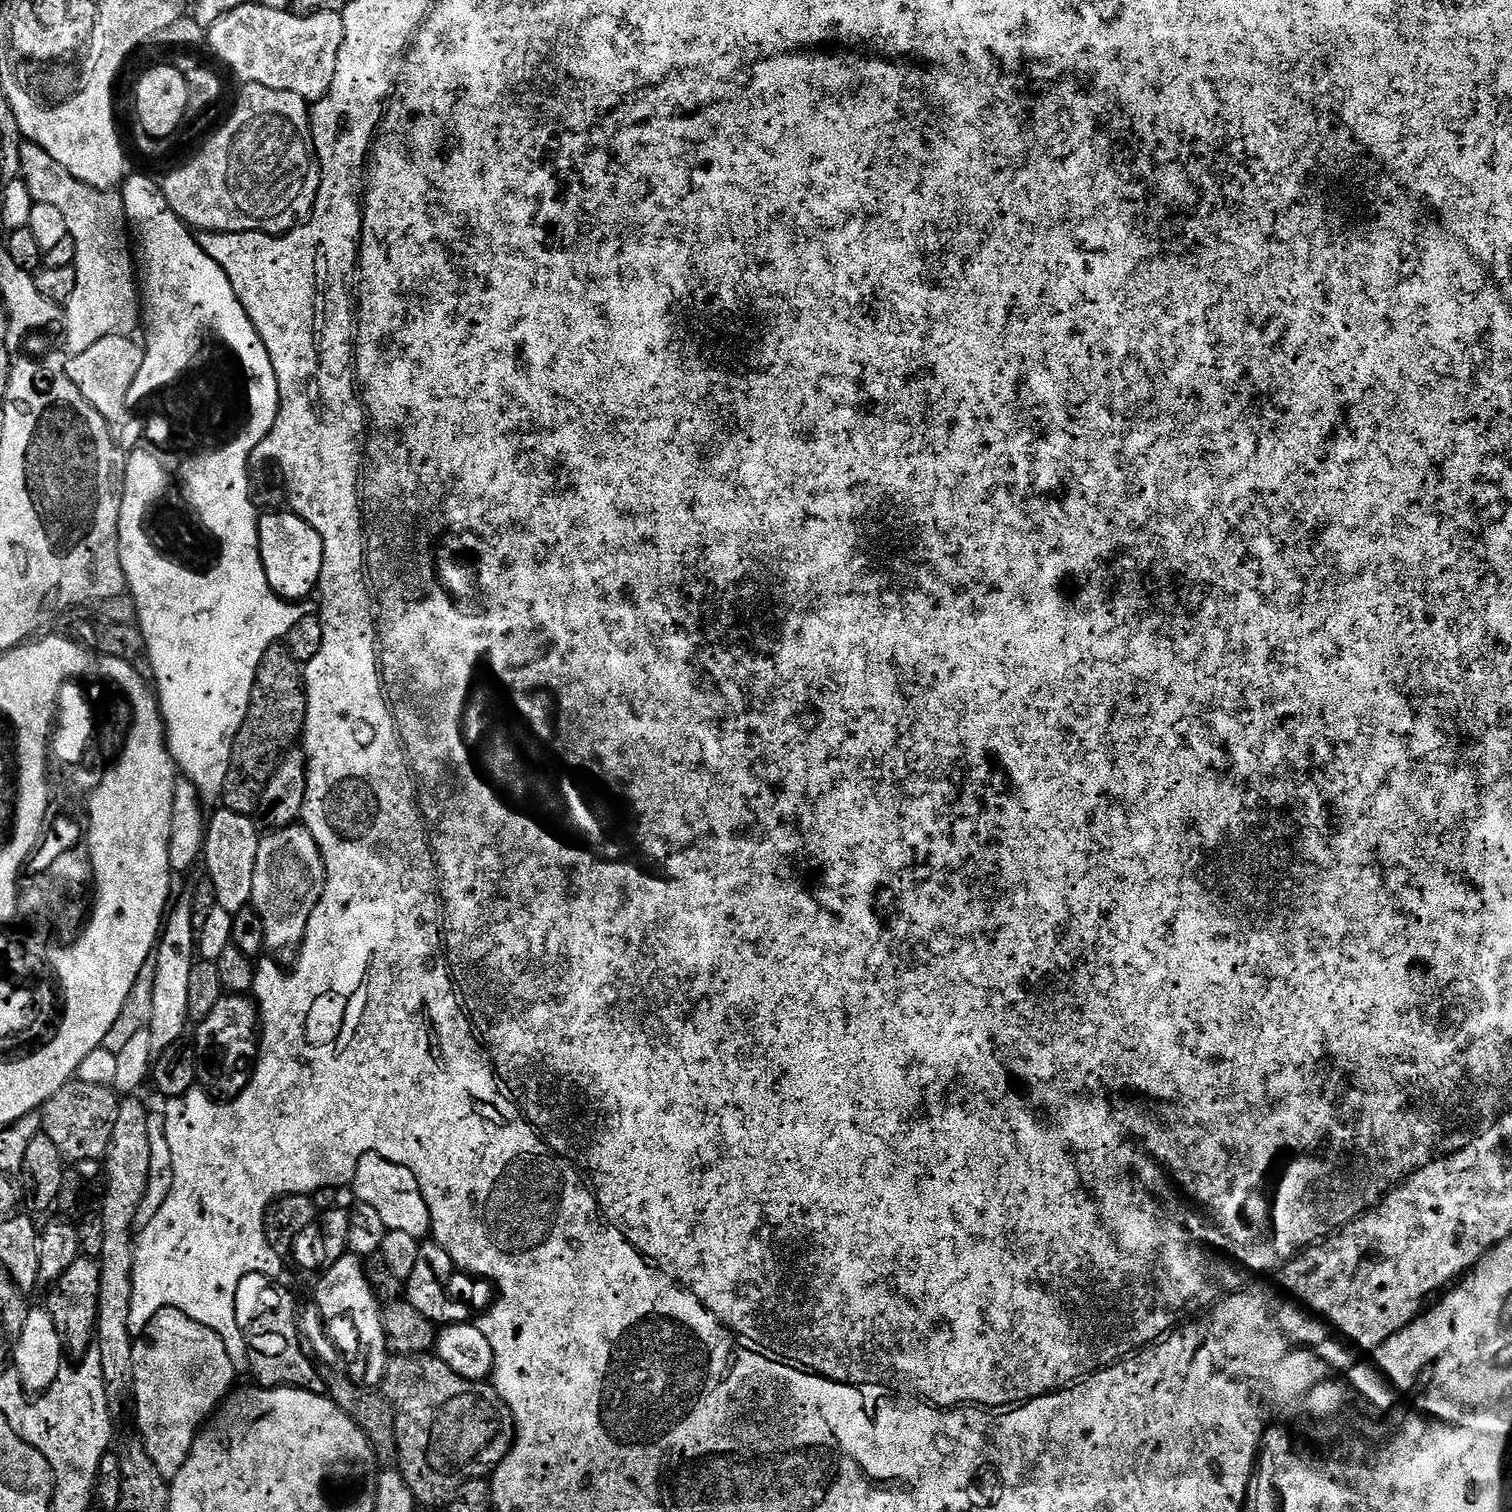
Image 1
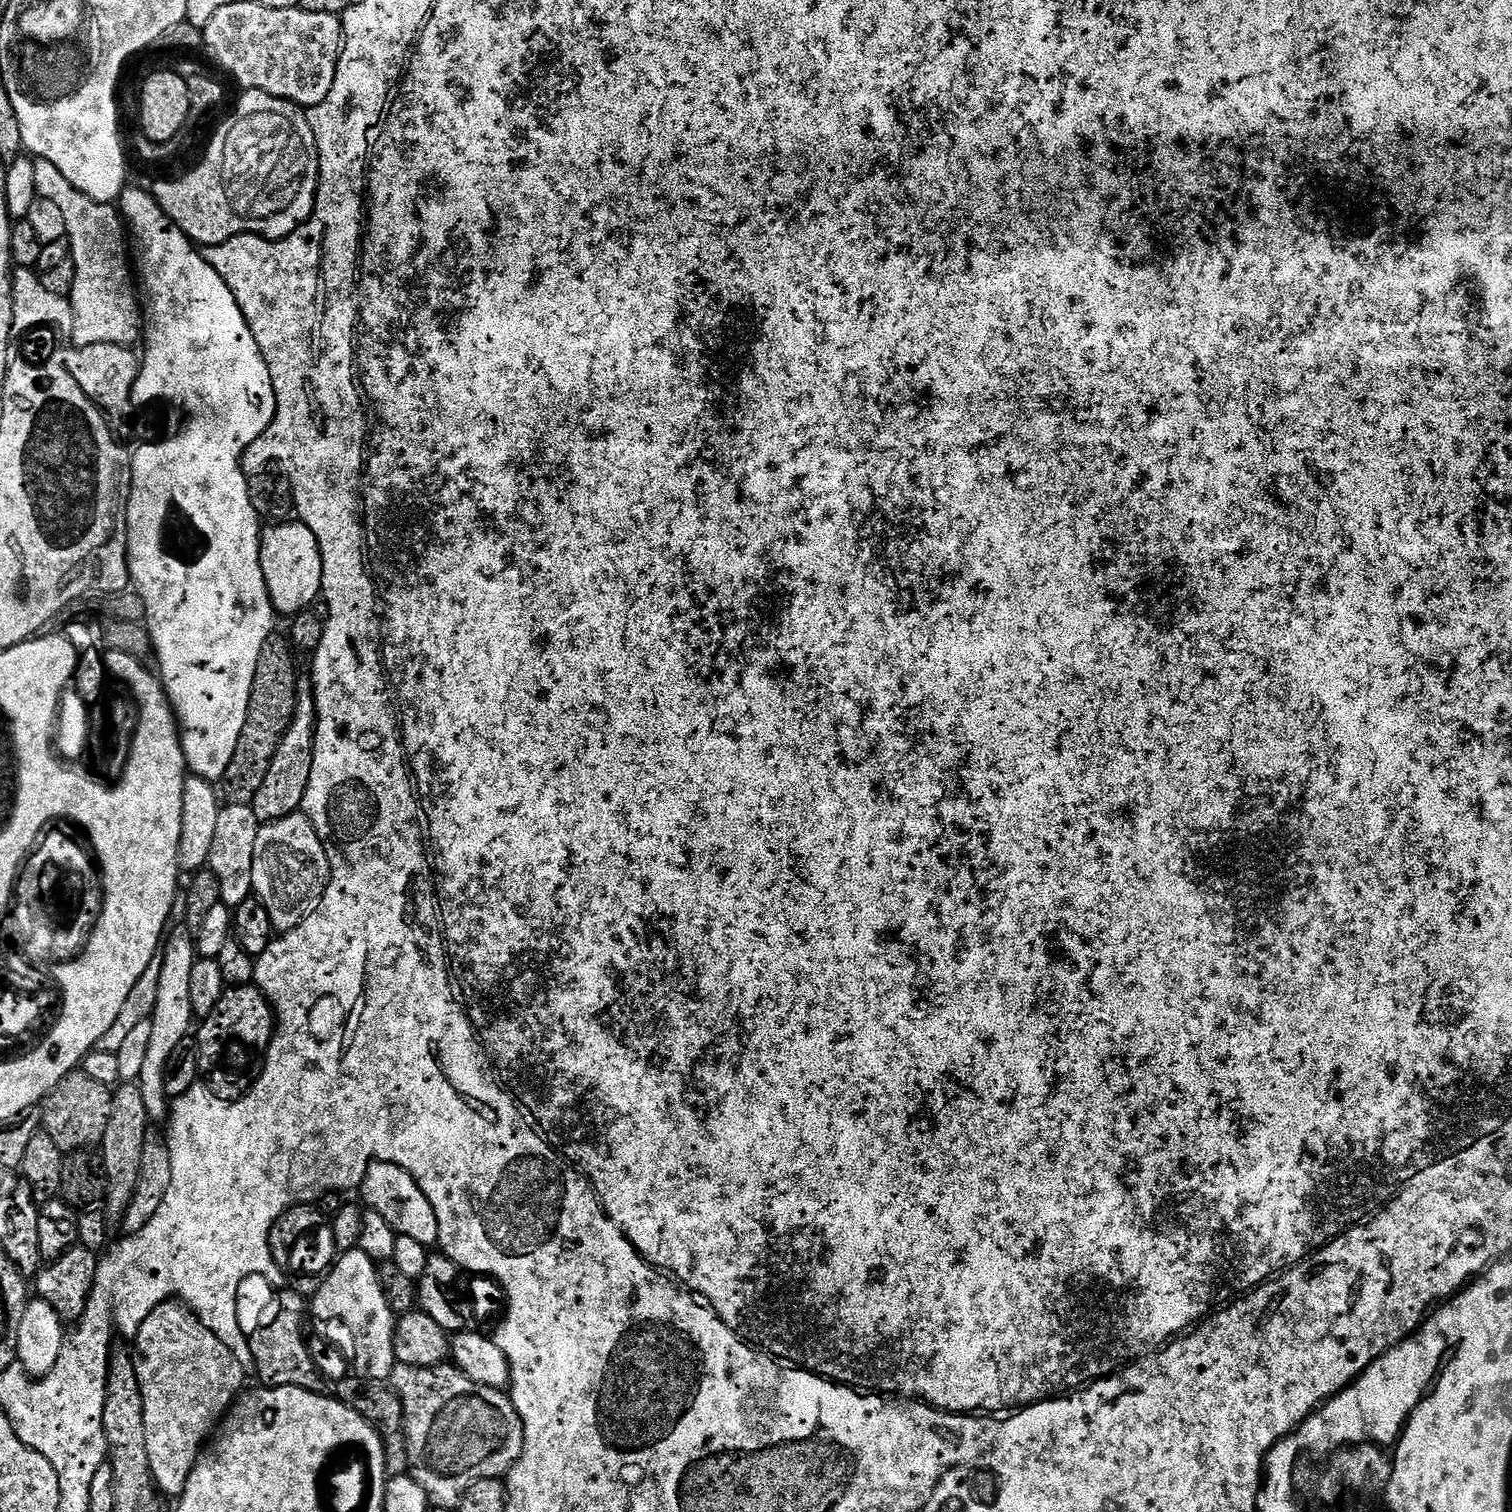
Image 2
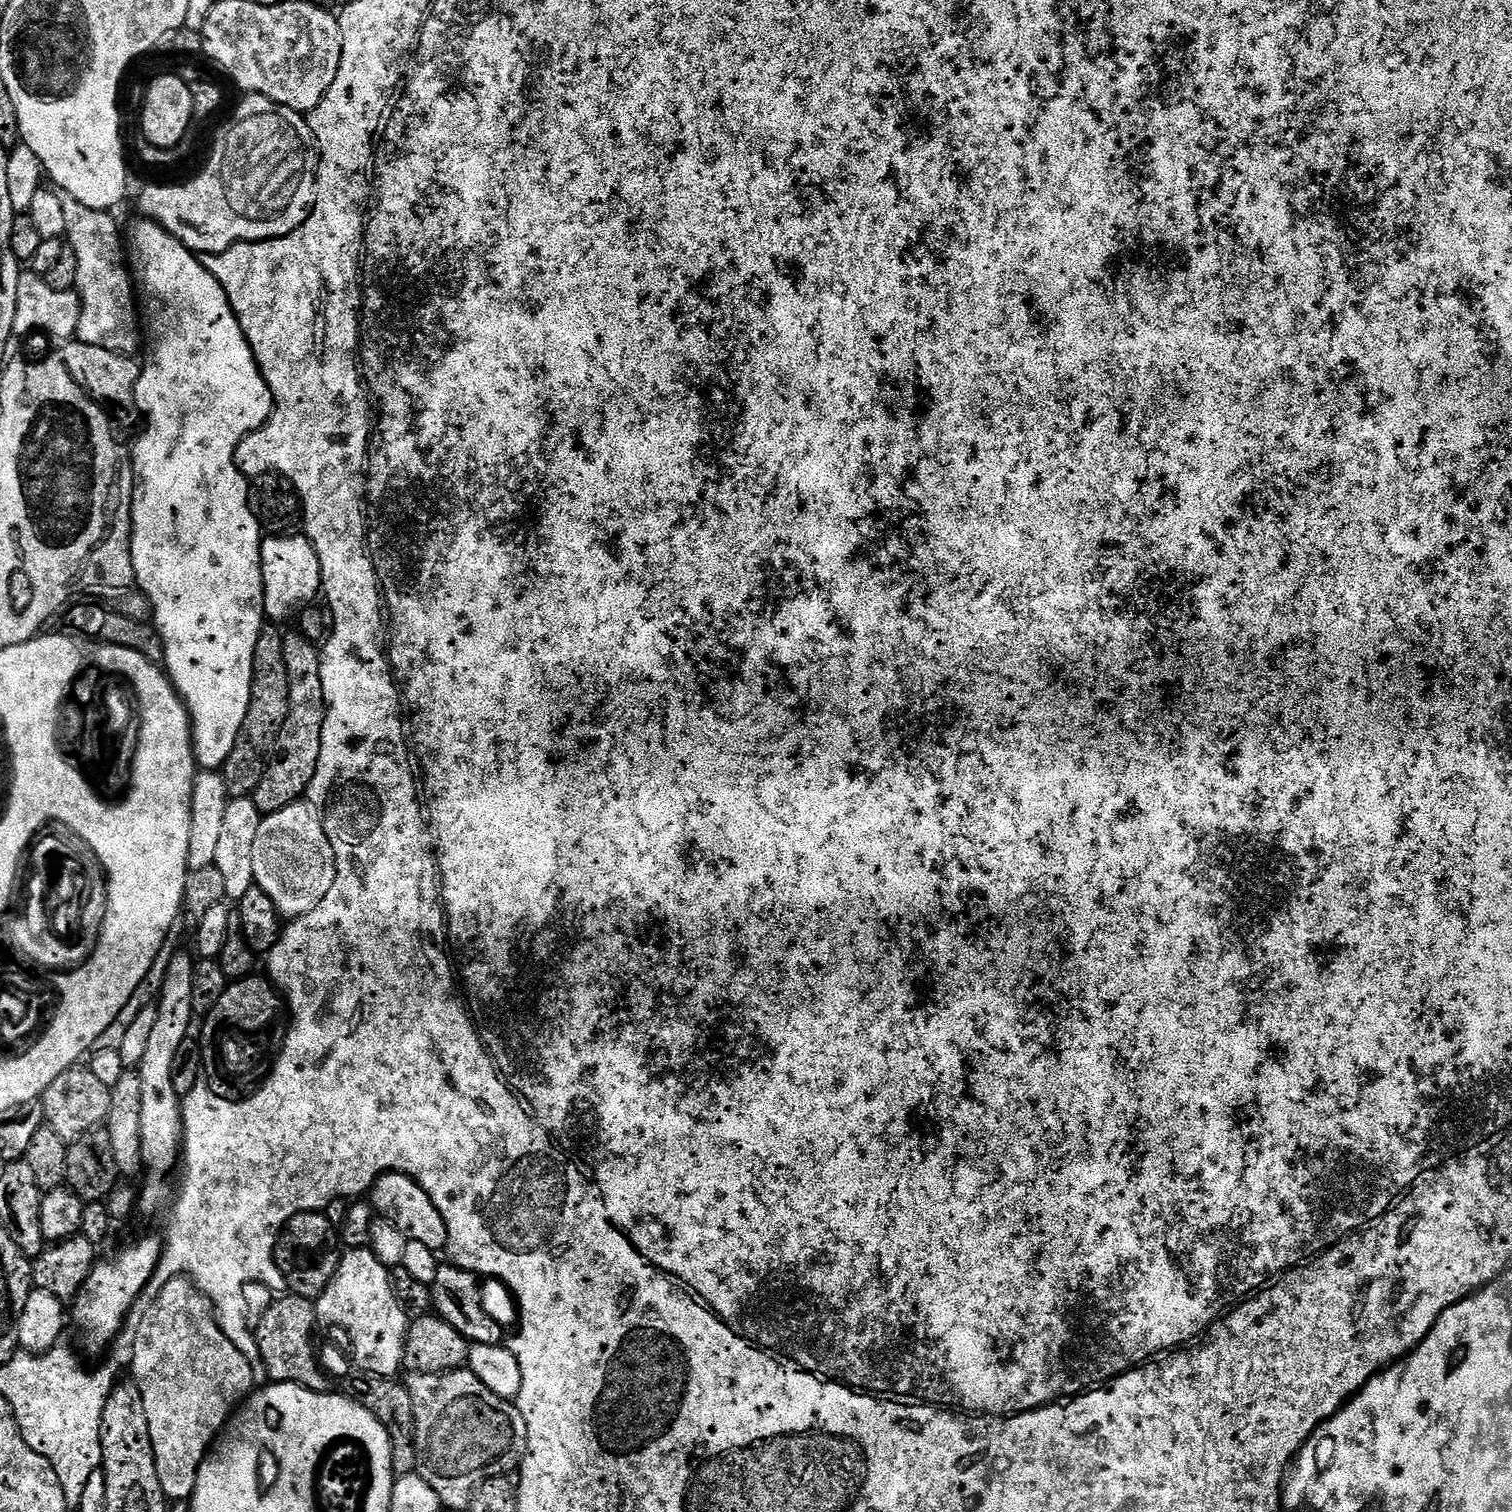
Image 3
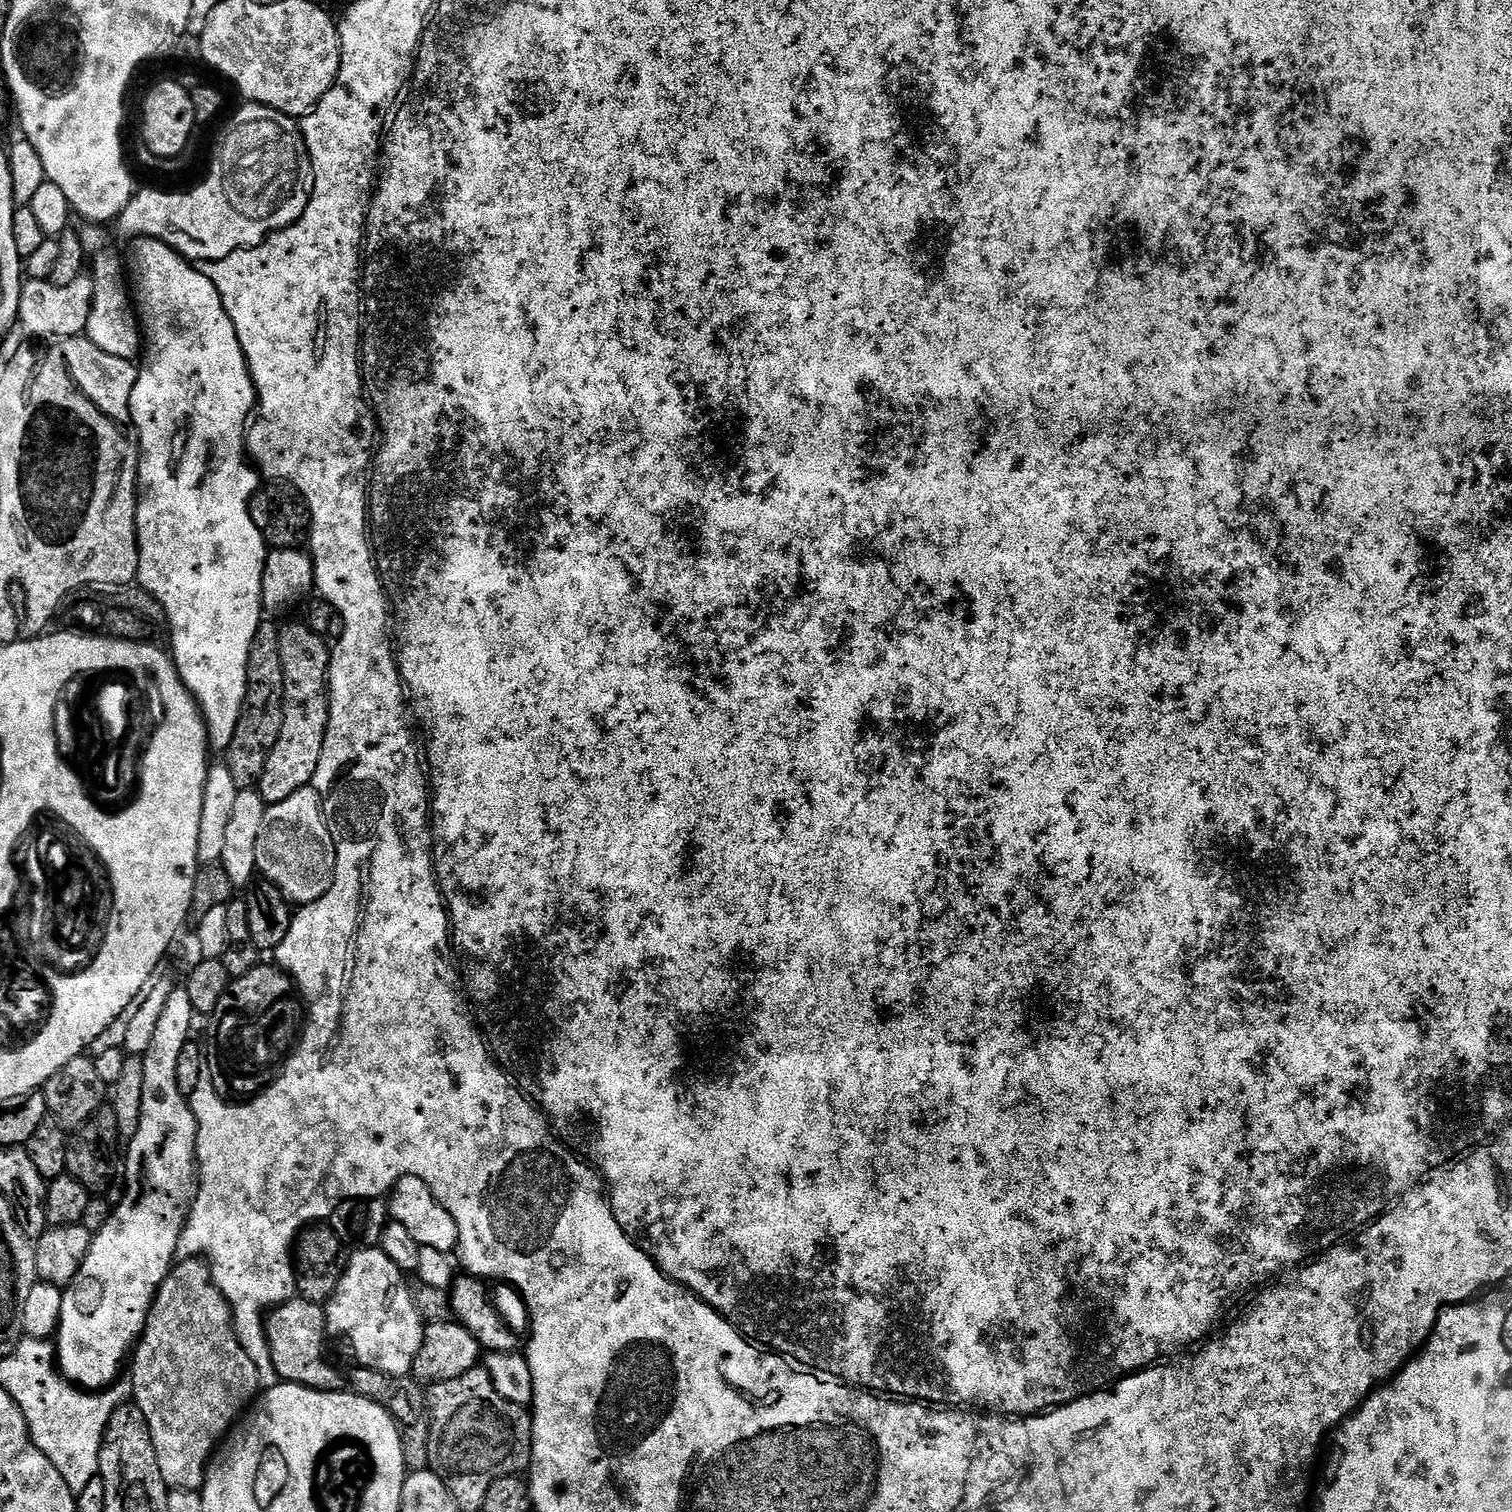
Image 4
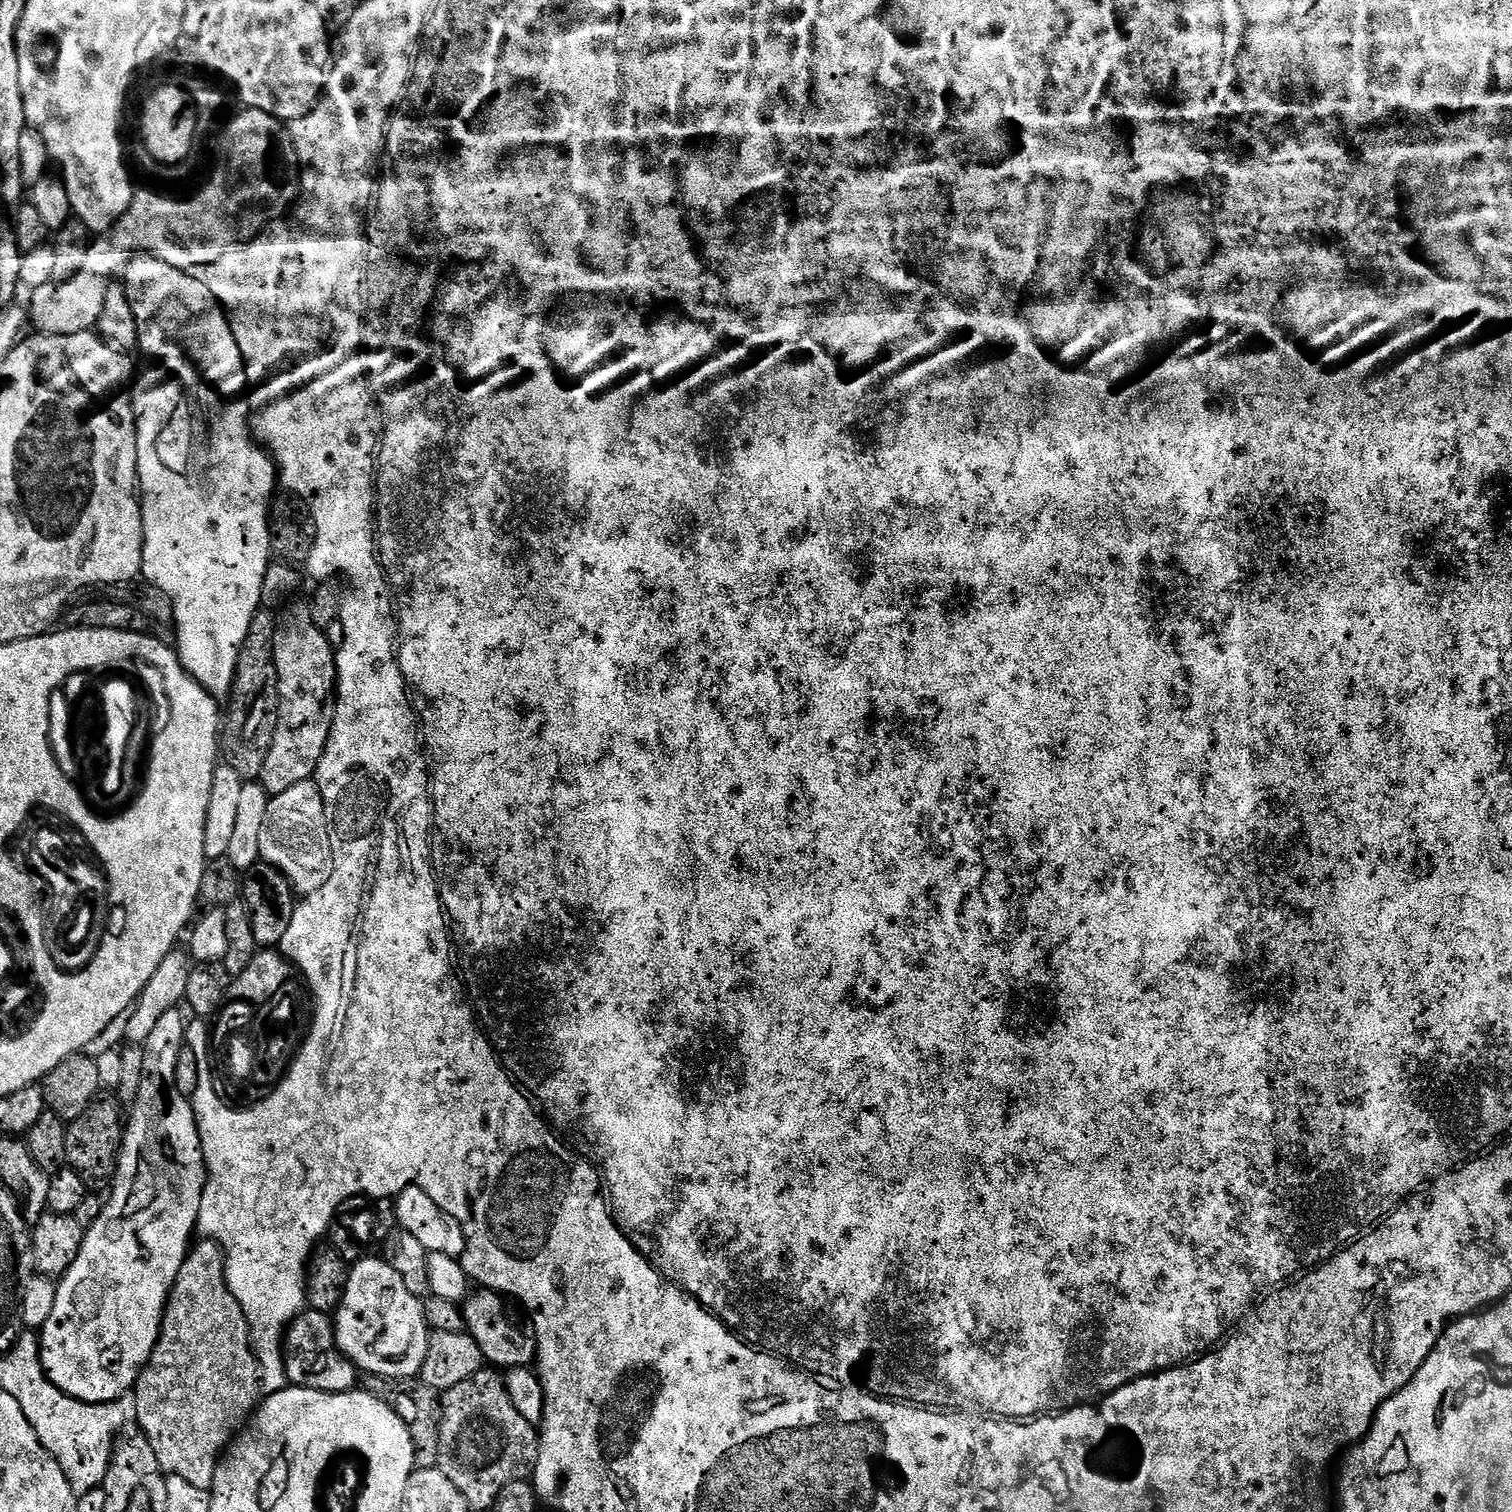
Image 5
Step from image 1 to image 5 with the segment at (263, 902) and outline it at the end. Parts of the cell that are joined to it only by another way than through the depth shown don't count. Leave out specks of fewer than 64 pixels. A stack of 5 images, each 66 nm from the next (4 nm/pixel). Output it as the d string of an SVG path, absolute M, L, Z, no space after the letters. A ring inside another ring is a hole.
M315 779L298 782L298 786L290 786L290 790L269 799L258 846L261 861L282 870L297 893L317 892L330 882L330 874L334 874L334 850Z

